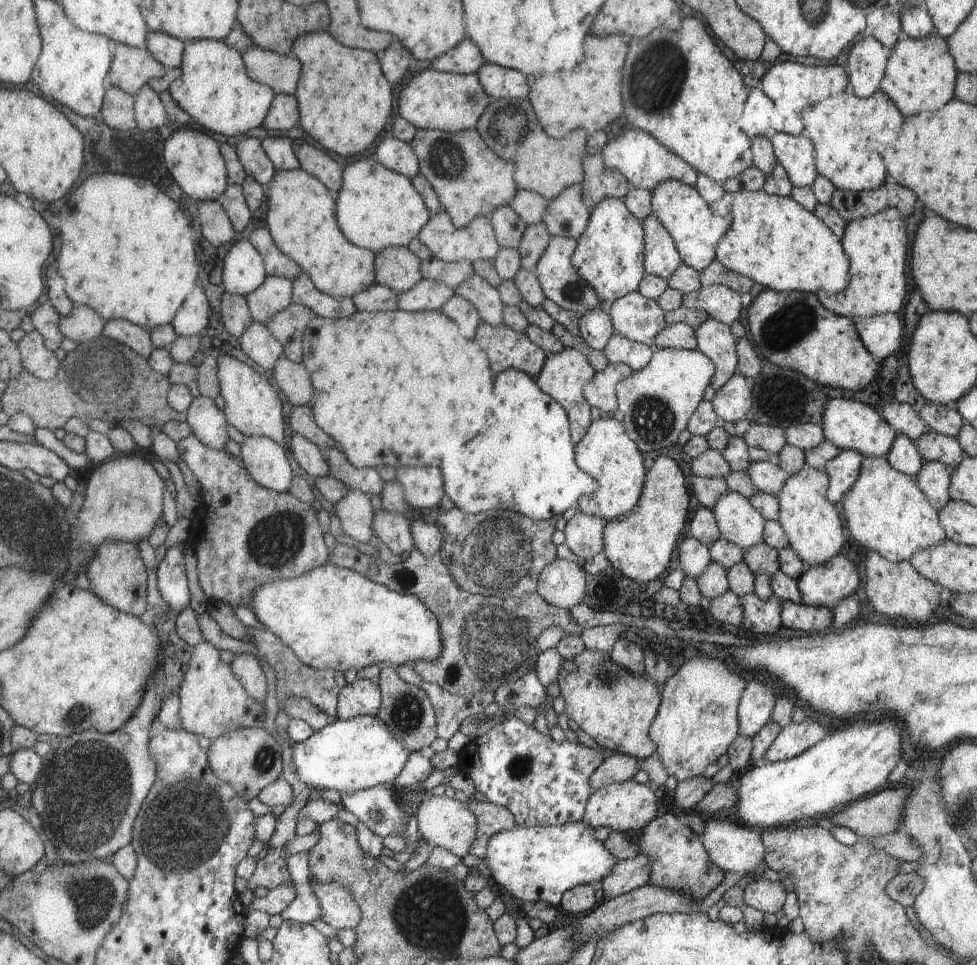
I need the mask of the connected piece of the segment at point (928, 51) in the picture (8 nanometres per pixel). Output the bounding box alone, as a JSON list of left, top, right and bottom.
[879,33,959,116]

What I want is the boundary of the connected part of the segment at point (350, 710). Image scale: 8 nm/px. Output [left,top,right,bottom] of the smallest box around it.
[337,679,382,720]

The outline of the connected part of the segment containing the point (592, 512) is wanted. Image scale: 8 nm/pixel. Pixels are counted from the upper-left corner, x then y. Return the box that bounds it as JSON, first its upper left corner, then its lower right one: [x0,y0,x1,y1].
[575,416,646,521]

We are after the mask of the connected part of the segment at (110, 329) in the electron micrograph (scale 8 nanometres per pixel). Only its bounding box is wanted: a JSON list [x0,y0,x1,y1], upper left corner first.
[103,319,154,358]

